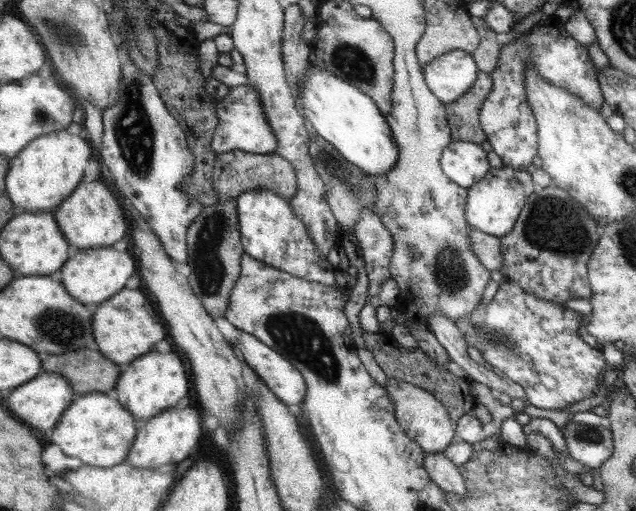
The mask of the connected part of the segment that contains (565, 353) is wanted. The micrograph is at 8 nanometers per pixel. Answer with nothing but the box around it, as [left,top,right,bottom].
[455,278,607,410]

